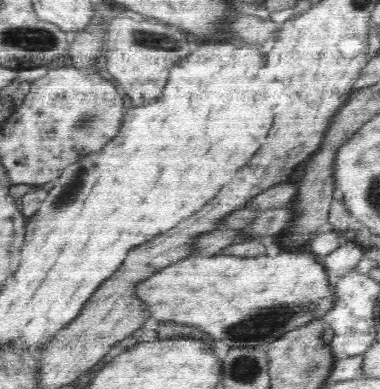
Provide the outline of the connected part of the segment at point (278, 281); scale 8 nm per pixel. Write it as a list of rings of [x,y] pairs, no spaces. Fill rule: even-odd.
[[[307,250],[303,251],[284,251],[280,252],[280,255],[276,255],[276,257],[232,257],[229,252],[223,252],[220,255],[216,255],[214,257],[202,257],[200,255],[192,253],[190,257],[186,257],[186,259],[182,259],[182,261],[178,261],[178,263],[174,263],[174,265],[170,265],[170,267],[166,267],[158,273],[154,273],[153,277],[145,279],[144,281],[139,281],[137,283],[137,288],[135,289],[135,293],[137,294],[137,298],[140,301],[145,303],[145,306],[149,309],[151,313],[149,315],[150,319],[154,319],[156,323],[164,323],[166,321],[173,321],[174,323],[178,323],[180,325],[194,325],[194,327],[200,327],[200,329],[204,329],[208,336],[212,337],[211,340],[222,341],[224,345],[228,345],[228,347],[263,347],[264,350],[268,351],[268,346],[270,346],[275,340],[278,340],[282,335],[286,335],[286,333],[290,333],[290,331],[294,331],[294,329],[302,328],[309,321],[317,320],[324,317],[324,314],[329,312],[329,309],[333,308],[335,301],[335,291],[333,291],[332,286],[330,286],[330,282],[328,282],[328,273],[326,268],[322,263],[321,259],[318,259],[316,256],[312,255]]]

